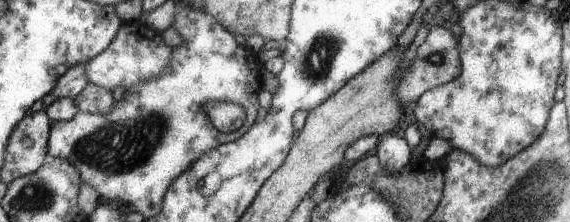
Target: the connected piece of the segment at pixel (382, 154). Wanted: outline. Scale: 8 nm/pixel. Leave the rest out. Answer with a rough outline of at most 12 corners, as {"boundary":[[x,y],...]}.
{"boundary":[[400,131],[381,139],[374,153],[383,169],[397,173],[414,147]]}

